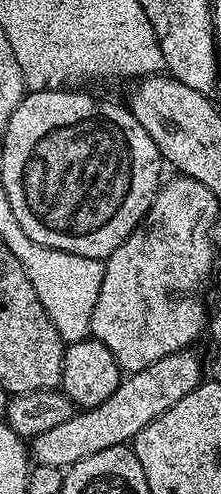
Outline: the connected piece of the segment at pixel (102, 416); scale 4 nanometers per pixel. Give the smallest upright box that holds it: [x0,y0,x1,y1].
[28,349,203,468]

